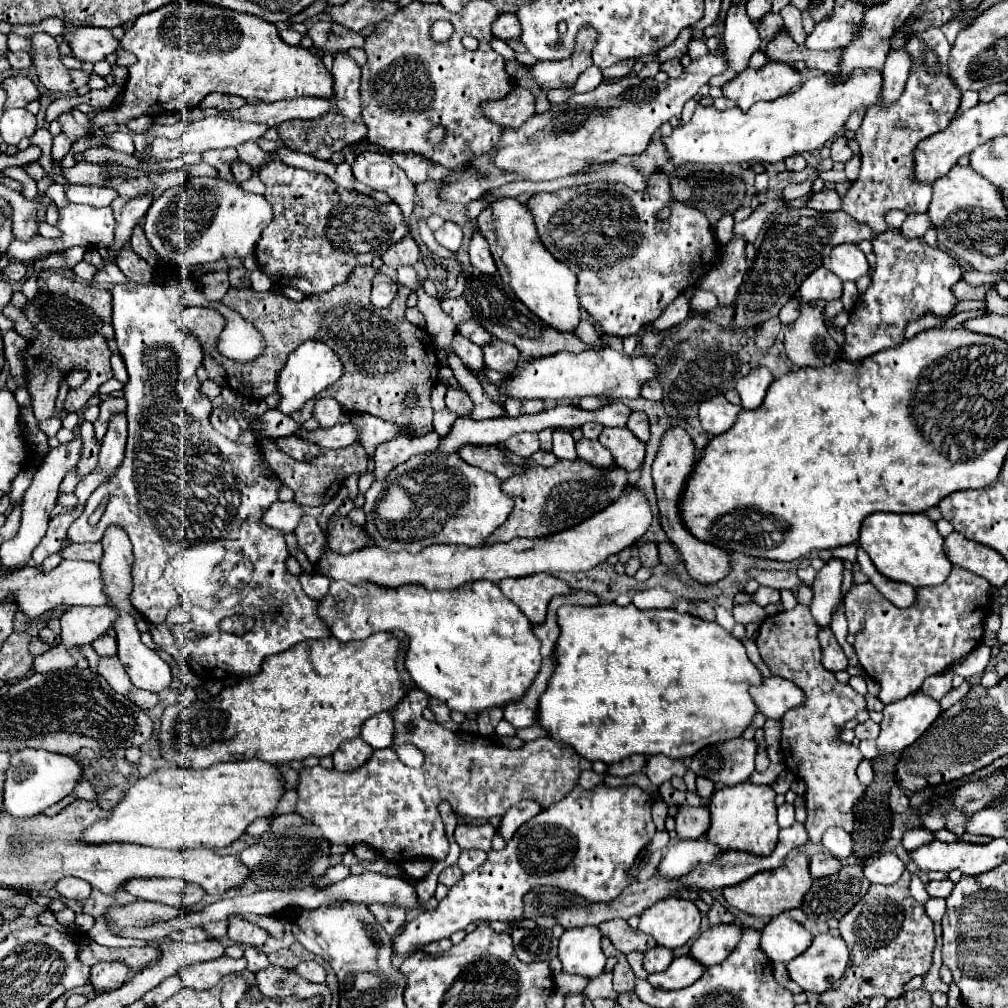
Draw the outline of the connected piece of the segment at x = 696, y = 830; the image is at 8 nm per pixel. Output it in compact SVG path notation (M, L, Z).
M680 805L676 813L676 833L680 839L698 839L710 825L708 807Z

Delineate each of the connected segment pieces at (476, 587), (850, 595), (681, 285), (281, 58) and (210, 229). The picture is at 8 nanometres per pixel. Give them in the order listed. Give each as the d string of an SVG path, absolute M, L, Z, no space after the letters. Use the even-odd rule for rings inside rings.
M332 581L328 595L320 601L320 617L340 641L358 641L376 631L402 629L410 639L404 667L416 687L422 687L430 697L444 701L452 711L464 715L478 715L492 707L518 703L534 683L542 665L540 641L532 635L530 619L520 615L520 609L510 599L504 599L504 593L492 581L464 583L464 587L458 587L456 591L426 591L420 585L384 589L370 583L350 585L348 581Z
M952 567L952 573L946 583L918 587L916 603L906 609L894 607L872 583L854 583L844 597L848 633L854 635L854 649L860 665L880 685L880 701L888 705L898 699L904 699L906 695L916 693L926 677L948 671L958 659L966 657L972 649L976 649L984 637L984 617L990 611L990 601L992 585L978 575L964 571L962 567Z
M662 173L648 179L648 189L646 193L632 193L622 183L594 183L556 193L536 193L528 201L542 245L576 273L580 305L602 325L604 333L616 337L636 335L642 325L654 321L680 291L694 287L698 279L710 271L714 259L718 259L718 245L714 243L706 215L688 203L672 199L668 177ZM664 207L672 209L672 217L668 221L656 221L656 211Z
M176 1L164 5L158 11L140 15L126 31L120 45L124 51L134 53L138 61L128 67L130 75L120 105L104 109L90 119L90 123L96 127L128 123L140 115L156 117L166 111L186 113L196 109L200 101L214 91L238 95L246 103L274 103L282 99L292 101L298 97L320 97L332 101L332 75L318 55L312 55L300 45L286 45L280 39L274 23L264 23L264 19L256 19L254 15L236 13L224 7L198 1Z
M192 179L186 187L172 187L154 199L144 217L144 233L160 259L166 263L178 263L180 267L190 267L218 261L222 257L246 257L254 251L268 223L272 223L272 205L264 199L264 195L248 193L234 181L212 181L212 185L206 187L202 179Z

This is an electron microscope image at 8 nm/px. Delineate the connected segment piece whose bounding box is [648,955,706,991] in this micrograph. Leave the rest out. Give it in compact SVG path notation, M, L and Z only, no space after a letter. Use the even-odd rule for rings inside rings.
M682 955L682 957L676 957L666 971L648 975L648 981L656 989L662 989L662 991L684 989L684 987L690 987L692 983L696 983L700 973L704 973L704 971L706 971L706 967L702 963L690 959L690 955Z

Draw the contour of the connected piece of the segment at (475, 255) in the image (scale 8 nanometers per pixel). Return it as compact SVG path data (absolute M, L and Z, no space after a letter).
M476 231L472 235L472 241L470 241L470 247L468 247L468 257L470 257L470 263L484 275L494 275L496 273L496 267L494 267L494 259L490 255L490 249L488 249L488 243L486 239Z

